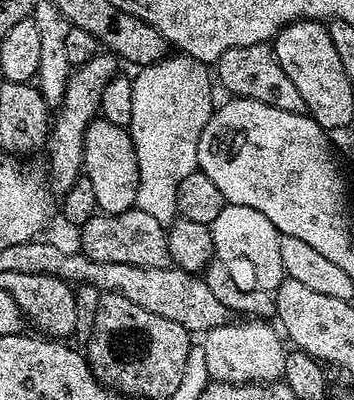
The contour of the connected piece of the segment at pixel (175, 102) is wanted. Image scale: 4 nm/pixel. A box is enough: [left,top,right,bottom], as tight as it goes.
[127,53,213,224]

